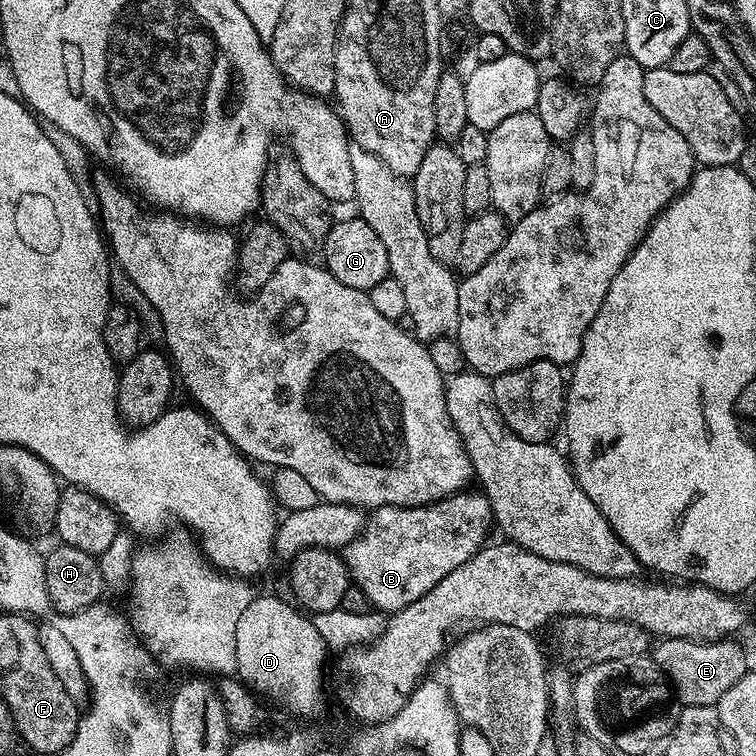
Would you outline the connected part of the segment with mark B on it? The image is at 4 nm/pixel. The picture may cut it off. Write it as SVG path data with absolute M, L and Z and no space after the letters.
M465 490L455 492L453 496L446 496L435 500L432 504L422 504L413 508L402 506L382 506L371 509L364 528L342 550L344 565L348 567L351 583L370 598L373 609L384 614L391 614L410 606L410 602L418 602L422 594L434 590L450 570L462 566L477 550L486 543L484 535L488 532L488 524L493 523L492 508L488 504L488 497L483 491Z

